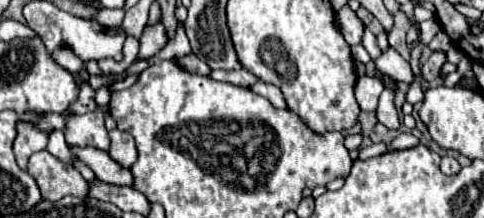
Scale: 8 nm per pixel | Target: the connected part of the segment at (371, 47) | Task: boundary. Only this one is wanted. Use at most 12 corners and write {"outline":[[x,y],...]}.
{"outline":[[364,25],[362,45],[376,59],[376,35]]}

